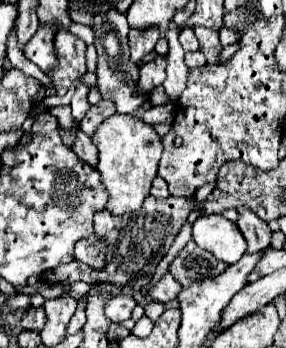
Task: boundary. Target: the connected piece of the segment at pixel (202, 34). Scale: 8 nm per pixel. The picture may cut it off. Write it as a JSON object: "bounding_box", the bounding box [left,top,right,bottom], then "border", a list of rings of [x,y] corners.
{"bounding_box":[194,27,222,65],"border":[[[194,27],[194,33],[196,33],[198,41],[200,41],[200,51],[204,53],[206,61],[210,65],[216,65],[218,55],[222,51],[220,41],[218,41],[218,31],[210,31],[208,27]]]}

